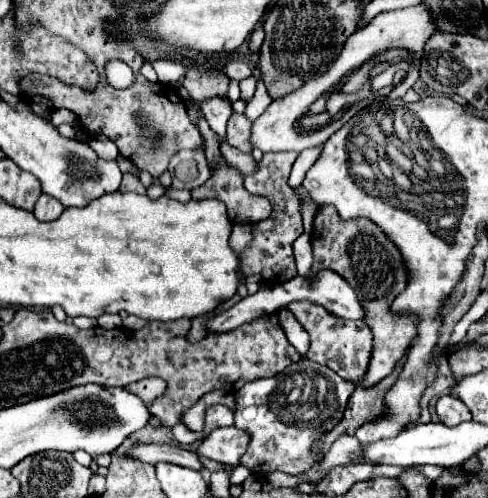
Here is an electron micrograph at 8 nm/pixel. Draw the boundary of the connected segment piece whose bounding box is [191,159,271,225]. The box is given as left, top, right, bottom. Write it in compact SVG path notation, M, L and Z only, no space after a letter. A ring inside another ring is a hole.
M223 159L219 167L213 171L211 179L201 187L191 191L195 201L201 199L217 199L225 203L227 215L233 223L259 223L271 215L271 203L265 197L251 195L243 187L243 177L239 171L231 169Z

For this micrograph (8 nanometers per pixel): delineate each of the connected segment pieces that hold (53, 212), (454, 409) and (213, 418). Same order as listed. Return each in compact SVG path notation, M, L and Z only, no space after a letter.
M43 193L43 195L39 197L39 201L35 203L33 213L35 213L35 217L41 219L41 221L53 221L53 219L57 219L57 217L63 213L63 211L59 211L59 207L63 207L63 205L61 205L55 197Z
M451 395L437 399L437 415L439 415L441 423L447 427L455 427L463 421L471 421L471 413L465 407L465 403Z
M213 405L207 409L205 413L205 433L211 433L217 427L225 427L225 425L233 425L233 413L227 405Z

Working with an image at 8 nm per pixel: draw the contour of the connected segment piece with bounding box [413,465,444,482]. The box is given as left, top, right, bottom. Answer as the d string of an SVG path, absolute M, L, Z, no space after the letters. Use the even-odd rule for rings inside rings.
M436 465L413 466L413 468L420 471L431 482L436 481L444 470L442 467Z

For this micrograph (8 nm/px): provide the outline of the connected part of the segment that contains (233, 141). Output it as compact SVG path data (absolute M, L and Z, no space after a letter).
M233 113L227 121L227 143L245 153L251 153L251 147L247 147L249 129L251 129L251 121L243 113Z

